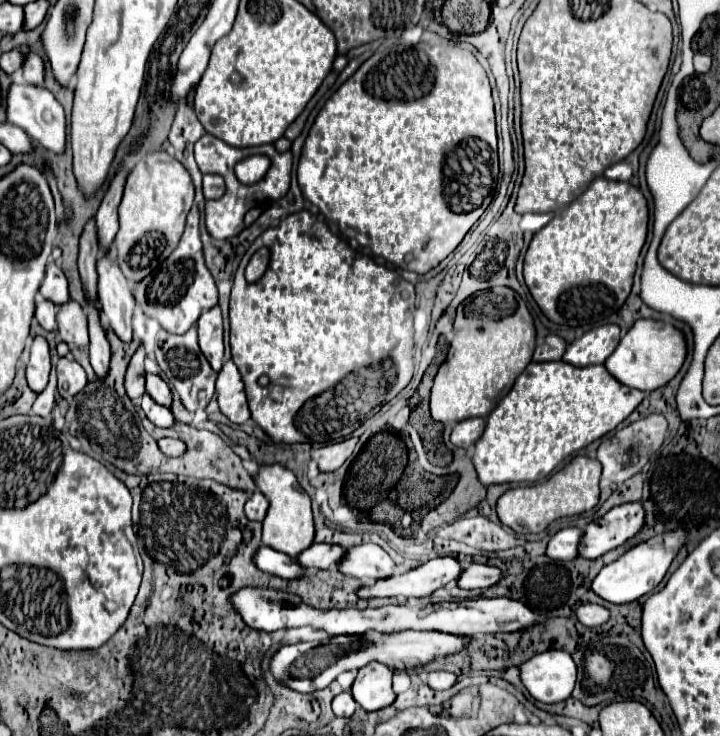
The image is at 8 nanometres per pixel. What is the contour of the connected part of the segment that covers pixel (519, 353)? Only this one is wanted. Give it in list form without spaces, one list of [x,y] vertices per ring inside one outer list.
[[[497,286],[469,296],[459,304],[453,328],[455,338],[431,390],[431,416],[443,424],[461,422],[473,416],[489,416],[499,400],[511,390],[515,378],[531,362],[535,350],[533,318],[527,306],[523,306],[521,296],[511,288]]]

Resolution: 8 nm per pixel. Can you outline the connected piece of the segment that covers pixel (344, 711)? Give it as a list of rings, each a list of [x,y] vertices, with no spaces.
[[[349,692],[339,694],[339,696],[333,698],[333,712],[335,712],[335,716],[349,718],[349,716],[353,716],[355,708],[357,708],[357,702],[353,700],[353,696]]]

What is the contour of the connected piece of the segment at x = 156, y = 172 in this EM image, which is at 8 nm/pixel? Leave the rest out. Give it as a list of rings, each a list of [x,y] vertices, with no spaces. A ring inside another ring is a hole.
[[[165,150],[149,152],[127,176],[119,204],[119,232],[115,236],[117,262],[127,280],[139,282],[153,272],[179,244],[185,220],[195,202],[195,186],[187,168]]]

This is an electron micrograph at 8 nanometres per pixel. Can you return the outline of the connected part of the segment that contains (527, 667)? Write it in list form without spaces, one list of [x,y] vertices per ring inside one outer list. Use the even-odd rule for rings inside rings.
[[[547,650],[519,666],[519,678],[535,700],[545,704],[563,702],[573,692],[577,666],[565,650]]]

